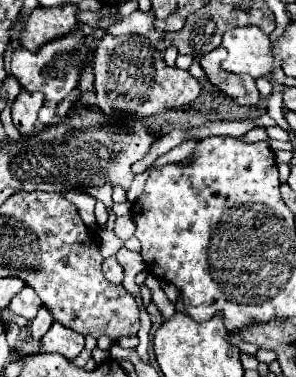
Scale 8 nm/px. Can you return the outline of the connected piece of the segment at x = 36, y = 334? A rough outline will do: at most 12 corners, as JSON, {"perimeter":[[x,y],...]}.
{"perimeter":[[46,306],[38,310],[30,324],[32,338],[50,330],[54,318]]}

